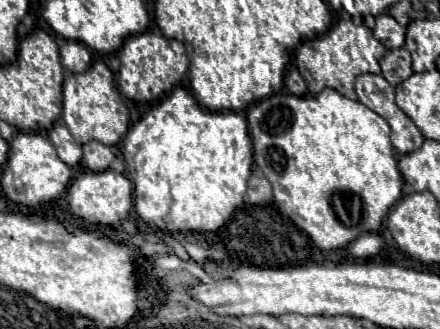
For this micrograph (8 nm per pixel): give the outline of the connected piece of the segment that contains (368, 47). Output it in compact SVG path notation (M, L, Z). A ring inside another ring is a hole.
M339 20L323 37L305 41L295 55L295 65L301 77L307 81L311 93L321 93L323 89L335 89L347 99L357 99L355 79L363 73L381 73L379 61L385 57L387 49L375 39L373 31L365 24L356 25L352 20Z

